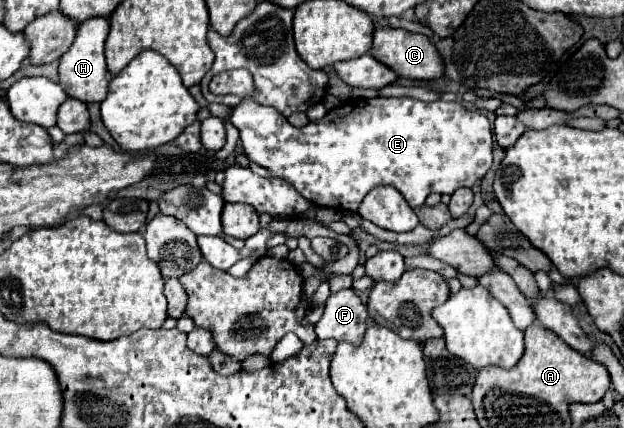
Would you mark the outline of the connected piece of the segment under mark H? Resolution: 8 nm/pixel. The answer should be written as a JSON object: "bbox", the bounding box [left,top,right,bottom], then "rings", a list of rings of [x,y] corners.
{"bbox":[60,17,110,103],"rings":[[[90,17],[82,21],[76,29],[76,39],[72,47],[60,57],[60,85],[62,89],[84,103],[102,101],[106,97],[108,89],[108,69],[106,69],[106,57],[104,57],[104,41],[108,37],[110,23],[104,17]]]}

